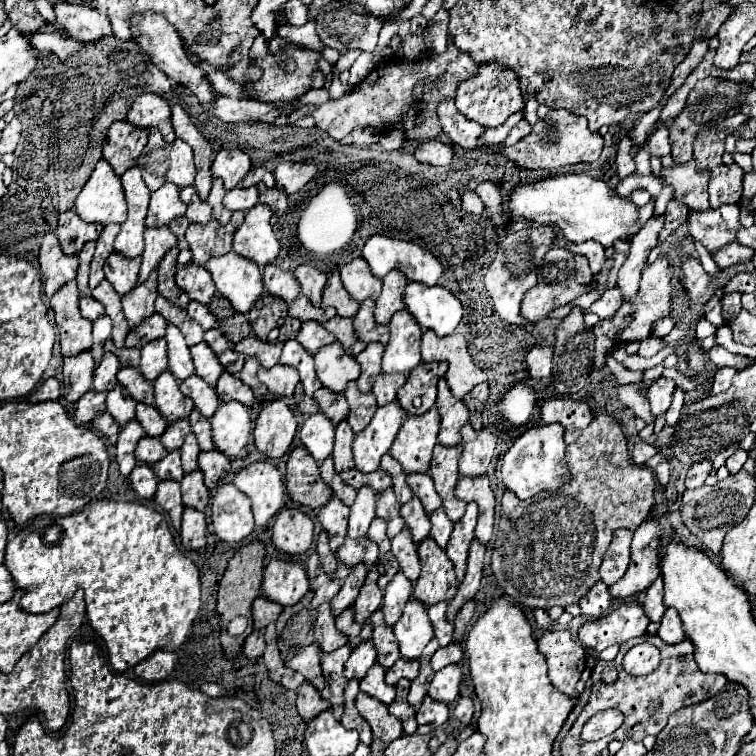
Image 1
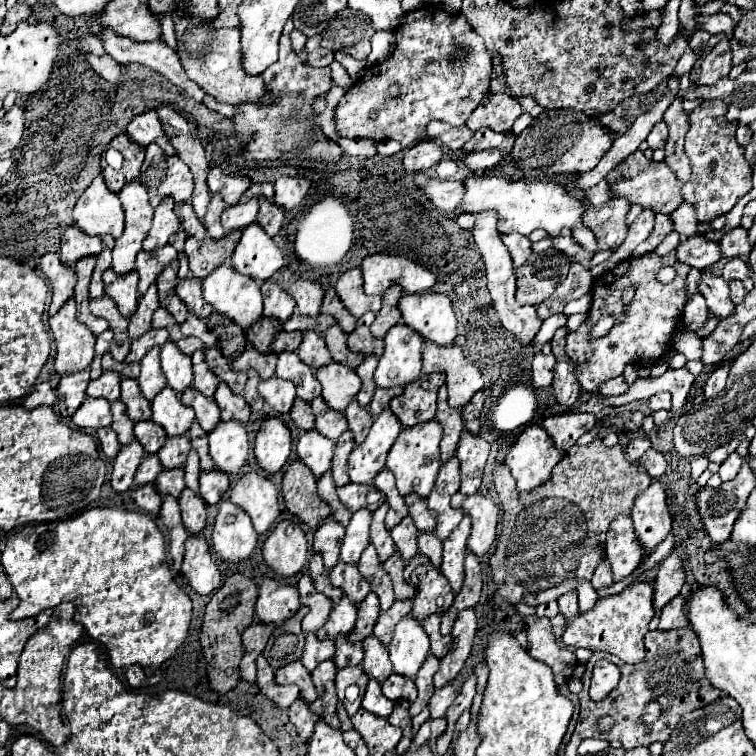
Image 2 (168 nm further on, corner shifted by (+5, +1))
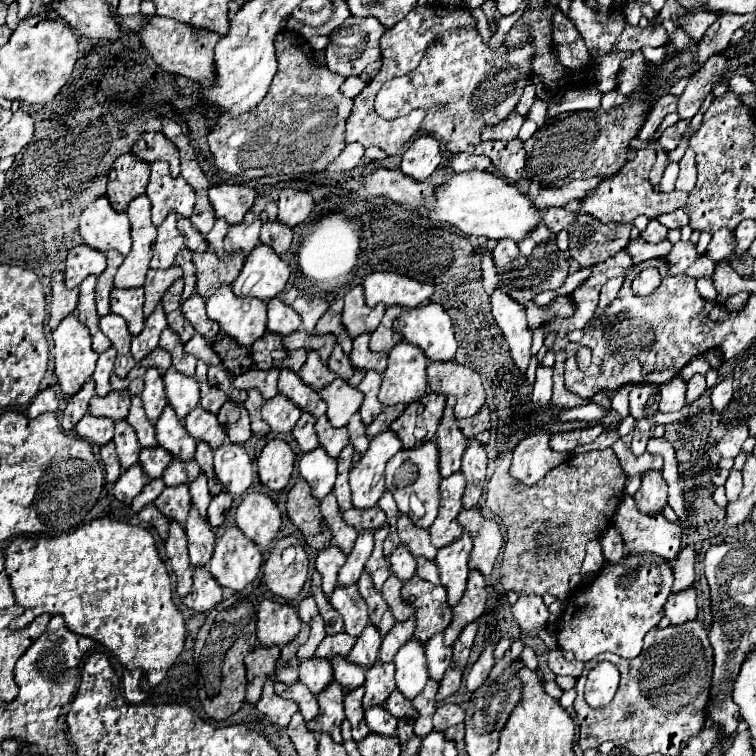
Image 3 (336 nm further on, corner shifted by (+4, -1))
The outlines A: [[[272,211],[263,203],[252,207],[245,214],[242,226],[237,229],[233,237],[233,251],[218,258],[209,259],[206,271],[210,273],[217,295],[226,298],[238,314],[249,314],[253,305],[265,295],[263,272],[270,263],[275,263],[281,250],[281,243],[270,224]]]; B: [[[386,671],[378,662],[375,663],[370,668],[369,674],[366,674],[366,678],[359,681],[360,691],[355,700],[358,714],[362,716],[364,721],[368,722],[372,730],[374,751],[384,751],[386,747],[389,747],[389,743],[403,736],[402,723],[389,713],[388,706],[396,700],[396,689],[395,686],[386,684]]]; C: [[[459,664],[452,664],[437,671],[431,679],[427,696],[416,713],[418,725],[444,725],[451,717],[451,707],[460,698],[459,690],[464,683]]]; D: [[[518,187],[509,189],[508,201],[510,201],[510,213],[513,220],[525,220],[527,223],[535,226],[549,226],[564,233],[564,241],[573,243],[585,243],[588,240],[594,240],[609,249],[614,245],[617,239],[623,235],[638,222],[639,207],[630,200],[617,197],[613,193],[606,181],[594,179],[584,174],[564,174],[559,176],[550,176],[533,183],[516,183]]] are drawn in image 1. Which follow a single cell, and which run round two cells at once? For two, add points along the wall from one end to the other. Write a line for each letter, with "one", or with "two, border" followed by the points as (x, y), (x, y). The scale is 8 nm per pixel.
A: two, border (232, 251), (253, 261), (261, 270)
B: two, border (360, 691), (365, 692), (387, 706)
C: two, border (426, 696), (435, 701), (444, 702), (450, 707)
D: one

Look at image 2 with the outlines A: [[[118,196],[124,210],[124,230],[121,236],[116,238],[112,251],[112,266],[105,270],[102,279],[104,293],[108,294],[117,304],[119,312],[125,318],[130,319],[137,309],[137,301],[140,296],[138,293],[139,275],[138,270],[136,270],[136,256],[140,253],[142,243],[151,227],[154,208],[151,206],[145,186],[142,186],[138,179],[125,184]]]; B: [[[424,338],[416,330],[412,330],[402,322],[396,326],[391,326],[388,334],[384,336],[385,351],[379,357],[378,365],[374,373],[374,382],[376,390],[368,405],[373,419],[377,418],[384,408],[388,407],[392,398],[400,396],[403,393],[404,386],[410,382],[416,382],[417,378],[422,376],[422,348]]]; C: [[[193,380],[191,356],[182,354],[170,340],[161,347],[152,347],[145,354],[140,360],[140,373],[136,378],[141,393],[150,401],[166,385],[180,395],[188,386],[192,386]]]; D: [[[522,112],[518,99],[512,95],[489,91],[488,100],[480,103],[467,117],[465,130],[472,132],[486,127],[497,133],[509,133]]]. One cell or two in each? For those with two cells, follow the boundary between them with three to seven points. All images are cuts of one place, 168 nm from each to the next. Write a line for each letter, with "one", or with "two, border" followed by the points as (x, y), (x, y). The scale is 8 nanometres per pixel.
A: two, border (110, 267), (116, 273), (125, 273), (133, 268), (135, 269)
B: two, border (376, 387), (390, 388), (393, 385), (403, 387)
C: two, border (160, 347), (159, 364), (166, 384)
D: one

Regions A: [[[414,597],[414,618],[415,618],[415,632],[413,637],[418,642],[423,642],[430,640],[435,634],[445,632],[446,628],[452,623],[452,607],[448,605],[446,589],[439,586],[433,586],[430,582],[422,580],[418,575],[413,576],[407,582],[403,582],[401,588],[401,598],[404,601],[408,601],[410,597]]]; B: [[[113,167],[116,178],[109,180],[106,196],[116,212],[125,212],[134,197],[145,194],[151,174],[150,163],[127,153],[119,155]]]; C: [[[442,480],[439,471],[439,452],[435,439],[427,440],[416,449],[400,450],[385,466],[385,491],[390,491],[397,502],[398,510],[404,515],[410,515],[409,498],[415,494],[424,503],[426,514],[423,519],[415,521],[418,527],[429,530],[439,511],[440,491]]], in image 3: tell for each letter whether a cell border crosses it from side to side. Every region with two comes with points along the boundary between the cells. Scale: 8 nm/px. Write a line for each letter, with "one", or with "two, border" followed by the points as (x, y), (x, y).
A: one
B: one
C: one

